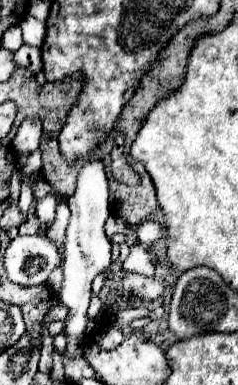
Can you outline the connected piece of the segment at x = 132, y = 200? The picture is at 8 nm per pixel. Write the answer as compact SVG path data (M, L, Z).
M103 160L103 162L105 162L105 172L111 184L111 194L117 192L117 216L121 216L131 226L147 220L147 216L151 216L157 210L155 208L155 186L149 174L143 174L137 186L127 186L113 178L109 170L109 160Z

